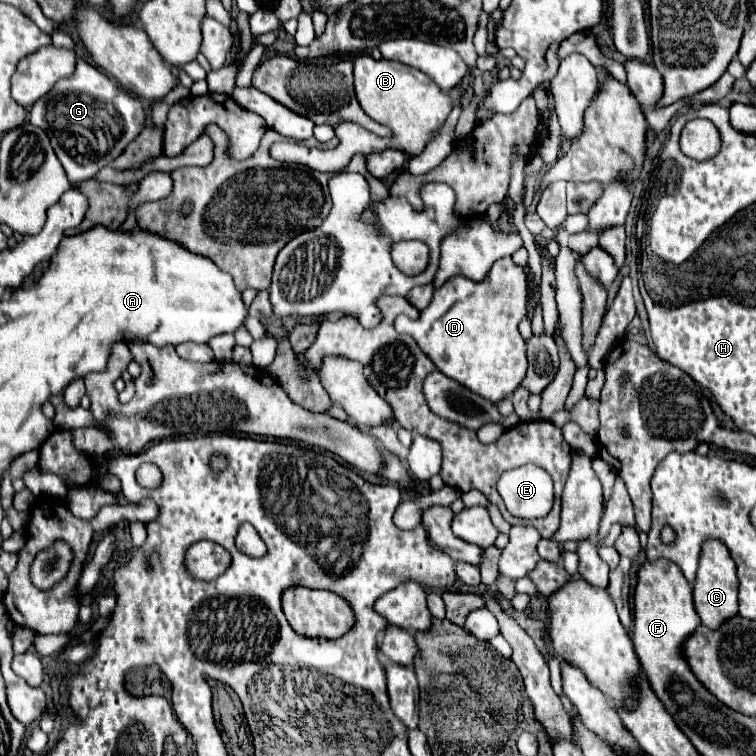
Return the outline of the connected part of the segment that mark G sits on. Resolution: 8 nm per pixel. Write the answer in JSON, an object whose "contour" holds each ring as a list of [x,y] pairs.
{"contour":[[[78,59],[70,79],[58,81],[50,93],[38,99],[30,111],[30,123],[42,127],[66,171],[70,183],[92,179],[96,171],[110,165],[144,129],[146,113],[136,95],[124,91],[94,65]]]}

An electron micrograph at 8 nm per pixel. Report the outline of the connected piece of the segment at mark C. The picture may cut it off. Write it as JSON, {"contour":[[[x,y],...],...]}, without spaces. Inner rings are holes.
{"contour":[[[708,539],[702,545],[700,565],[696,571],[694,581],[694,603],[696,613],[702,619],[702,625],[706,627],[718,627],[718,623],[734,617],[738,613],[738,579],[736,579],[736,565],[730,557],[730,551],[726,545],[718,539]]]}

